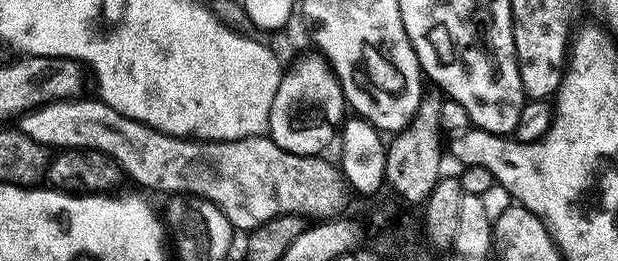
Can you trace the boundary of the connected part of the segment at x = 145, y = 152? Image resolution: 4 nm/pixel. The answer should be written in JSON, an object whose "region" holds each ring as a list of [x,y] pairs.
{"region":[[[99,99],[55,100],[42,104],[25,113],[19,120],[19,131],[27,134],[35,142],[45,145],[50,150],[66,148],[86,148],[95,150],[107,158],[111,158],[121,168],[126,177],[134,180],[136,187],[153,192],[169,192],[168,194],[188,194],[200,196],[202,200],[210,200],[233,223],[234,229],[248,234],[253,229],[263,226],[263,222],[271,222],[271,218],[280,216],[304,216],[306,218],[332,218],[344,213],[345,190],[347,181],[340,167],[324,155],[300,156],[283,150],[283,146],[275,146],[268,135],[252,136],[242,140],[190,140],[183,136],[168,136],[156,132],[151,126],[135,122],[119,110],[111,110]]]}

